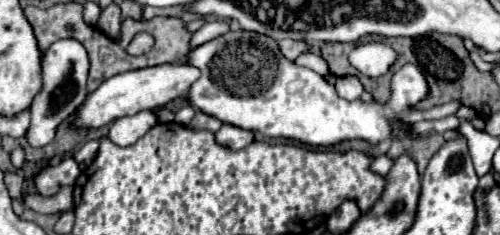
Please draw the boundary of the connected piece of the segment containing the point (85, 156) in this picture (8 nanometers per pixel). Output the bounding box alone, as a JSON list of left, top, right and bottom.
[74,140,99,164]

